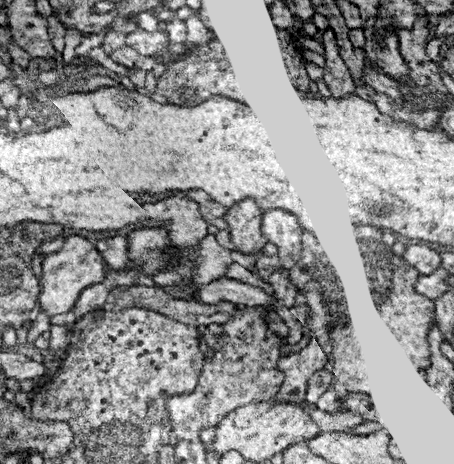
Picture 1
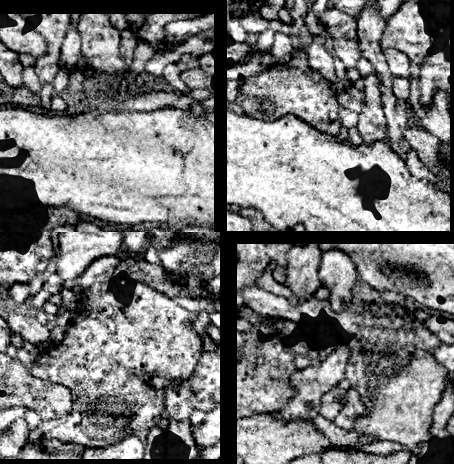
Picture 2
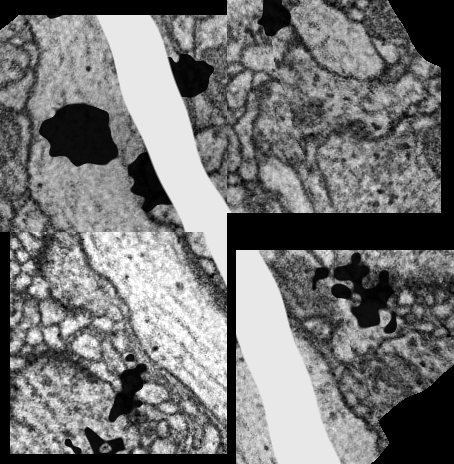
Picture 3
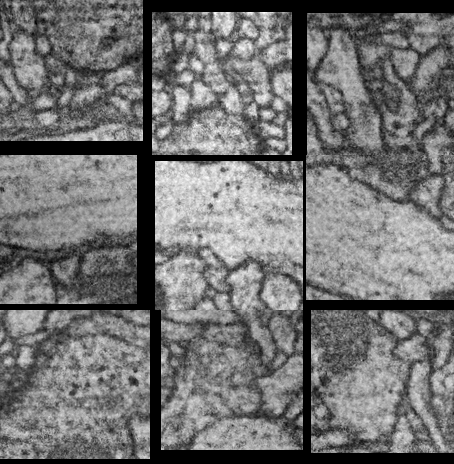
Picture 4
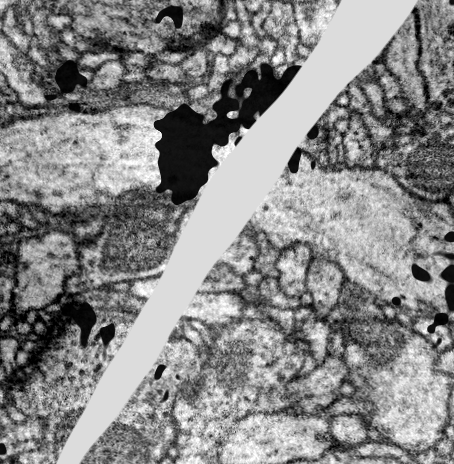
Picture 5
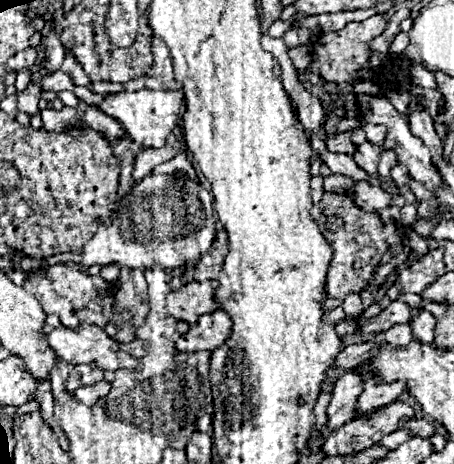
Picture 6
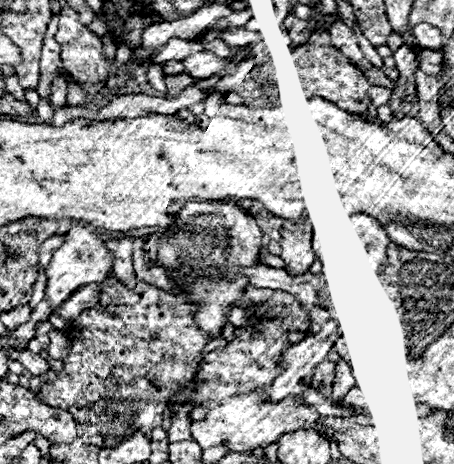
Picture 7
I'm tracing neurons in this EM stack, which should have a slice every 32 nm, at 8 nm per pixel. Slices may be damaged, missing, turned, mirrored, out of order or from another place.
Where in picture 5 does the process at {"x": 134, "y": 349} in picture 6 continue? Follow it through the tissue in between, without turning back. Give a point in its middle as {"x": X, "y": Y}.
{"x": 313, "y": 330}

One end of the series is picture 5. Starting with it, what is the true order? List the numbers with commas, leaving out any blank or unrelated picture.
5, 3, 4, 1, 2, 7, 6

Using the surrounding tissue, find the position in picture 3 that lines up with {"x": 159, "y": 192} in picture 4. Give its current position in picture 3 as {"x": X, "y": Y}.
{"x": 162, "y": 303}

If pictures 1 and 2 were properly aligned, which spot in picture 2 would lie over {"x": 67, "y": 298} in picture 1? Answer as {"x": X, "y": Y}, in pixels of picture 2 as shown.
{"x": 78, "y": 266}

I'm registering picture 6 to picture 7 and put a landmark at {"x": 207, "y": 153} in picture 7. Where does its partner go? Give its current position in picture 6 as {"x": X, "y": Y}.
{"x": 260, "y": 194}

